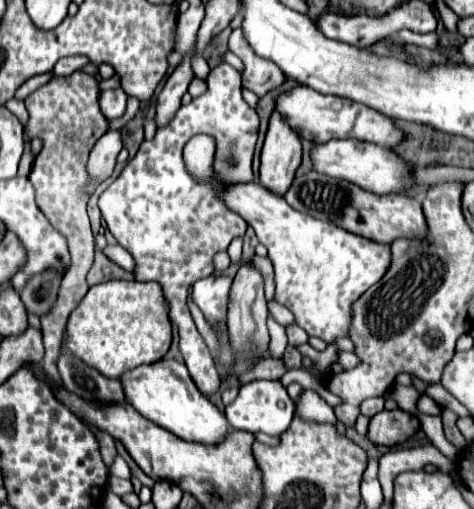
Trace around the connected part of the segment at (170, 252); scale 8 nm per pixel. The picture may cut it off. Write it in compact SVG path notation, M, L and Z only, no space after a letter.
M228 63L210 71L208 91L182 105L172 125L158 129L152 141L140 145L136 157L128 161L120 177L100 195L98 205L108 231L136 259L136 281L158 281L162 285L164 297L170 303L170 319L178 323L180 351L190 377L200 393L212 395L220 389L220 377L186 305L188 287L214 273L212 257L218 251L226 251L232 239L244 237L248 225L224 207L210 185L200 185L184 169L182 147L196 133L208 133L216 139L214 165L218 183L248 183L254 179L252 155L258 137L258 115L242 97L240 73Z

